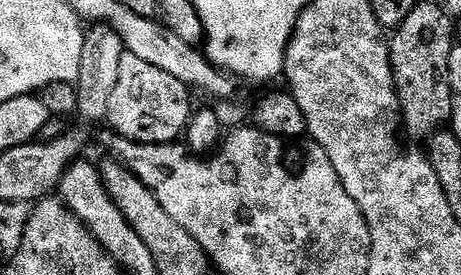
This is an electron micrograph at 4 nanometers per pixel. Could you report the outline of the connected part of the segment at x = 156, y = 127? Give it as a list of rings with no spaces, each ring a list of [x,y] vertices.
[[[125,52],[119,60],[119,80],[115,80],[115,92],[111,92],[107,122],[116,133],[132,142],[173,144],[189,125],[189,97],[189,87],[175,80],[175,76]]]

